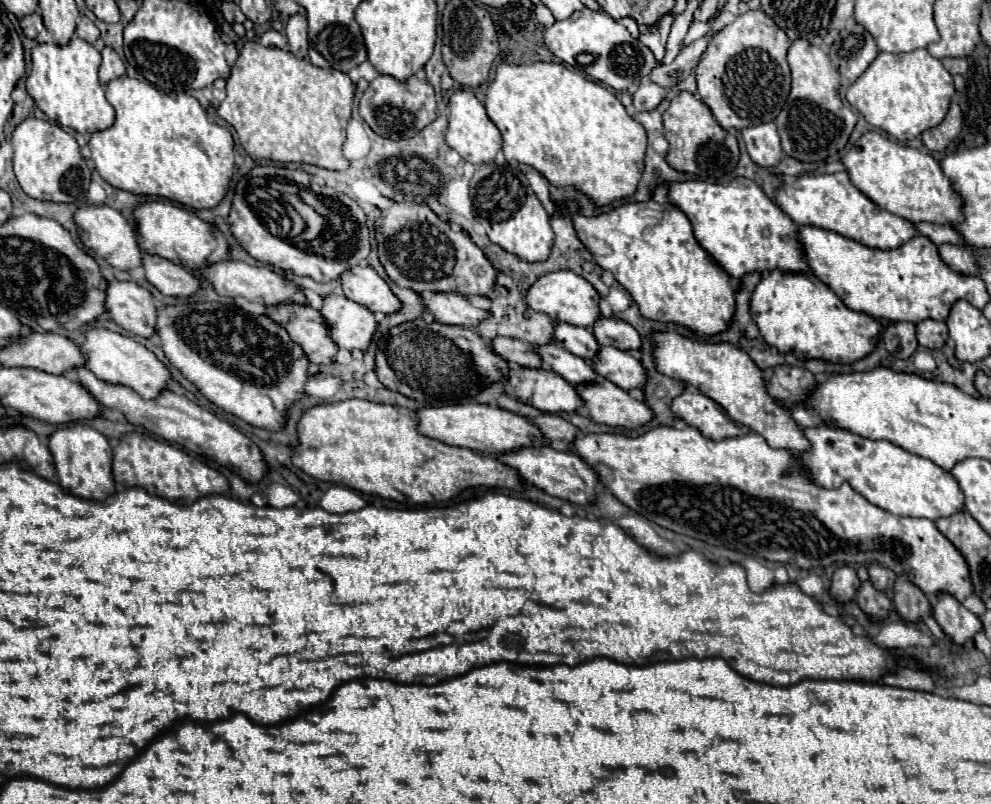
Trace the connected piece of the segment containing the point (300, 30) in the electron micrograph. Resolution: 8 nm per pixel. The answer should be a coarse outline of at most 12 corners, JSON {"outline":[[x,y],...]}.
{"outline":[[303,14],[290,16],[286,36],[290,52],[306,58],[308,24]]}

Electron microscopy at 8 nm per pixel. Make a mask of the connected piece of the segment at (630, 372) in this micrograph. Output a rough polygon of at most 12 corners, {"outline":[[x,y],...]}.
{"outline":[[604,346],[594,370],[622,390],[644,390],[648,372],[630,352]]}

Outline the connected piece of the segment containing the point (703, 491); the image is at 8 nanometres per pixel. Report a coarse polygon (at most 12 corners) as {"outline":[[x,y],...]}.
{"outline":[[756,432],[574,442],[650,522],[800,570],[880,564],[964,602],[928,518],[822,488]]}

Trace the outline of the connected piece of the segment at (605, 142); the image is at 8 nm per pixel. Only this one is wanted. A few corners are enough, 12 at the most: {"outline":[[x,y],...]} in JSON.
{"outline":[[558,62],[500,64],[502,152],[596,208],[636,192],[646,128]]}

